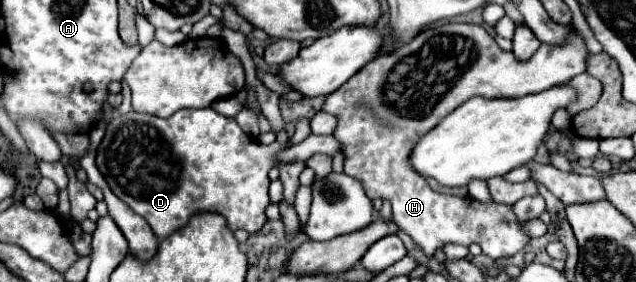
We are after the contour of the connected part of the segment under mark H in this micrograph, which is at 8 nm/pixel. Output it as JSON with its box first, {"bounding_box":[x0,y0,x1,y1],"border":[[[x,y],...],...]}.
{"bounding_box":[321,23,587,259],"border":[[[445,23],[433,29],[421,31],[409,43],[399,47],[393,53],[383,53],[369,65],[365,65],[357,75],[353,75],[345,85],[325,97],[321,111],[331,113],[337,117],[337,127],[333,137],[341,143],[345,155],[345,173],[357,179],[369,199],[389,199],[393,205],[393,221],[417,243],[427,257],[433,257],[435,249],[445,247],[447,243],[459,243],[469,247],[471,243],[481,245],[483,255],[491,259],[513,257],[521,251],[531,237],[523,229],[525,221],[521,223],[513,213],[511,205],[501,205],[495,201],[477,201],[471,197],[453,197],[435,193],[427,181],[411,167],[409,155],[419,139],[429,133],[435,125],[439,125],[451,111],[455,111],[467,99],[481,95],[481,97],[523,97],[529,93],[539,93],[555,85],[569,83],[575,75],[583,73],[587,67],[587,55],[583,35],[571,27],[565,45],[547,45],[541,43],[537,53],[527,59],[519,61],[513,53],[503,51],[495,39],[481,27],[481,25],[463,25],[463,23]]]}

